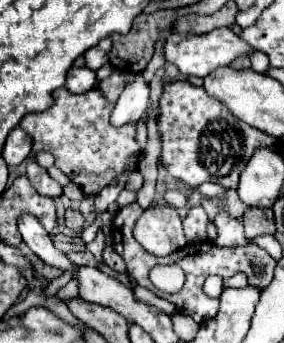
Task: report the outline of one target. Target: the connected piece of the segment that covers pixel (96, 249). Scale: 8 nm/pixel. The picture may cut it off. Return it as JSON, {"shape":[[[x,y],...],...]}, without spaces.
{"shape":[[[101,229],[98,230],[96,238],[86,245],[86,249],[90,251],[99,263],[103,263],[102,251],[105,247],[105,236]]]}

